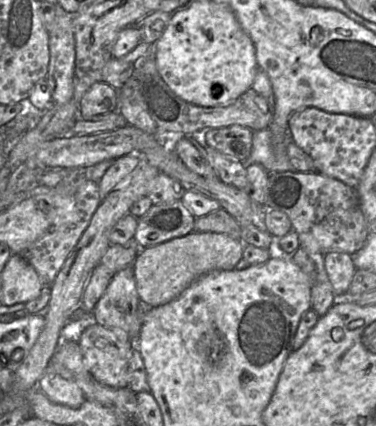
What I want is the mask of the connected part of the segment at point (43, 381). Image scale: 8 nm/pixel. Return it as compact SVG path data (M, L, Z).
M50 364L38 382L38 389L50 401L72 408L80 407L86 400L79 386L51 369Z

